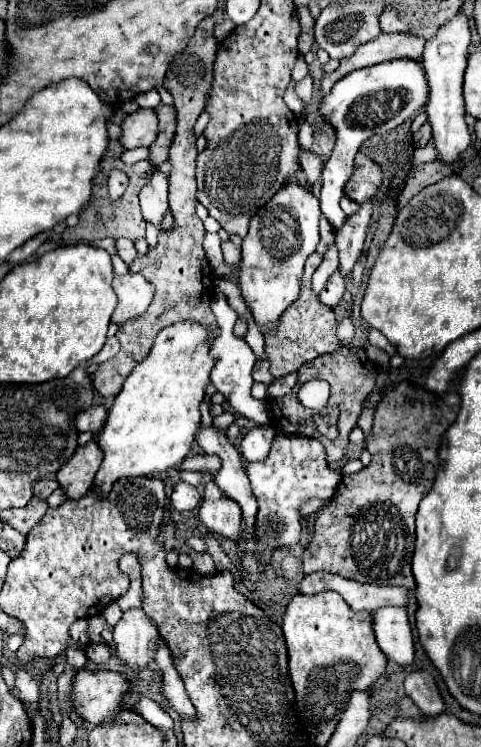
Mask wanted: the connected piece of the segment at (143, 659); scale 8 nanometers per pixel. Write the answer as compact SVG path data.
M143 609L125 611L121 621L113 627L115 657L121 665L135 671L145 669L155 659L159 639L155 623L143 613Z

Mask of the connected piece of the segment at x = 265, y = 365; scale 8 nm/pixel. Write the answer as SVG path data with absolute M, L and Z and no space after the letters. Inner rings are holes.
M263 357L261 361L257 361L257 365L255 365L255 369L253 369L253 379L255 381L263 381L263 383L271 383L273 381L273 377L271 377L271 373L269 373L269 359L267 357Z

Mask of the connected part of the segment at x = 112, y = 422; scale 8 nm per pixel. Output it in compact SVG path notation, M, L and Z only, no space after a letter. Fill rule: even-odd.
M195 321L173 323L157 335L147 359L131 371L121 393L115 397L97 441L89 441L85 447L79 447L59 469L57 483L65 491L67 499L75 501L89 493L93 477L97 495L103 499L117 479L153 477L169 467L177 467L187 457L195 431L201 425L199 405L205 397L209 373L215 365L215 359L209 357L209 345L211 341L207 339L207 331Z

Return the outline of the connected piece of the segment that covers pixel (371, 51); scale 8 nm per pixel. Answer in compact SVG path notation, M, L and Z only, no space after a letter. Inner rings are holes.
M381 33L373 41L359 45L351 57L341 59L339 69L335 69L333 73L323 73L321 77L322 96L327 95L341 77L345 77L347 73L355 69L363 69L369 65L377 65L383 61L401 59L401 57L421 61L423 47L425 47L425 41L421 37L411 37L407 33L403 35L401 33L389 33L389 35Z

